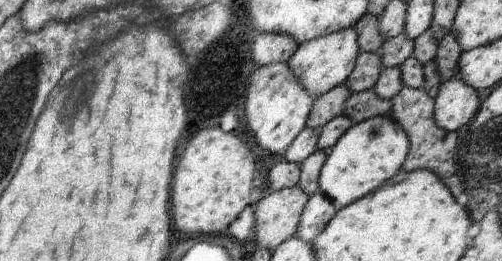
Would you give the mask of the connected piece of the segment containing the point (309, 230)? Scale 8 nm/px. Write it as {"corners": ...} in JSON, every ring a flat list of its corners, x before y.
{"corners":[[320,190,317,191,306,202,295,237,312,243,337,211,337,207]]}

